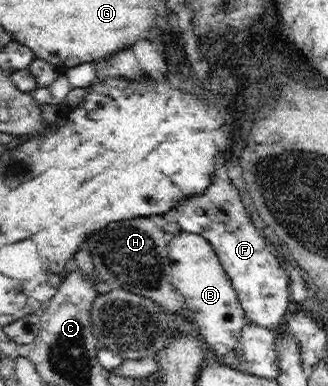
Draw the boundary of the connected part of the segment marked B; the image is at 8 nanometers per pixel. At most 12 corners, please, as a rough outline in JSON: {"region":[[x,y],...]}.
{"region":[[208,239],[169,244],[171,283],[209,349],[234,350],[244,309]]}

